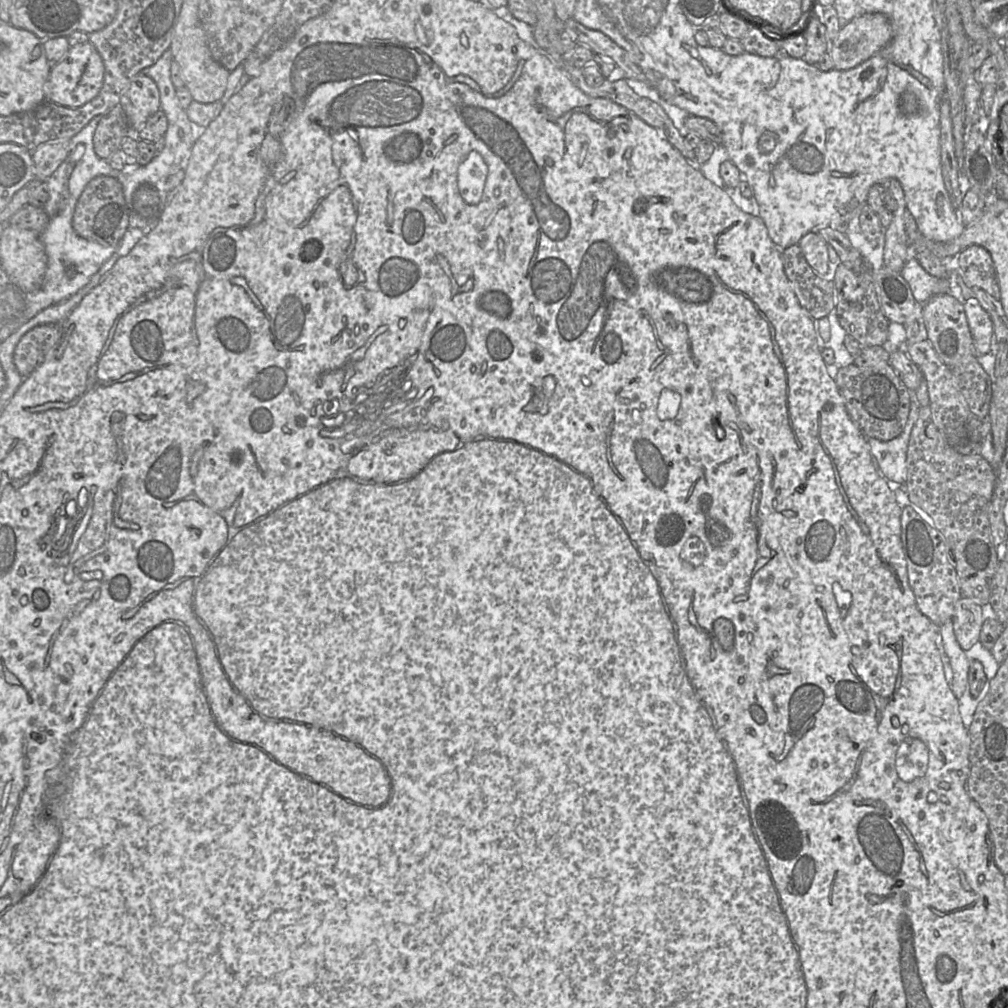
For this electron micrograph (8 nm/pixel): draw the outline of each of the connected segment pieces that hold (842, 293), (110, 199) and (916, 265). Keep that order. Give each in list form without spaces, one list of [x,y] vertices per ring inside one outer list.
[[[862,257],[851,262],[842,262],[835,270],[833,282],[836,290],[838,321],[847,335],[863,347],[884,346],[888,340],[889,320],[885,317],[876,293],[875,270]]]
[[[109,176],[92,179],[76,203],[72,226],[79,236],[87,240],[103,246],[117,245],[129,228],[129,213],[121,183]]]
[[[914,257],[906,261],[901,274],[908,282],[915,300],[921,305],[931,297],[941,294],[941,289],[947,286],[950,279],[930,275]]]

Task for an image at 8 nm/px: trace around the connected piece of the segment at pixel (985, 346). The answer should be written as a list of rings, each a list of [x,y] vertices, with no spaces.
[[[970,299],[965,304],[965,314],[974,340],[976,353],[978,356],[984,355],[990,351],[991,342],[995,336],[992,319],[977,300]]]

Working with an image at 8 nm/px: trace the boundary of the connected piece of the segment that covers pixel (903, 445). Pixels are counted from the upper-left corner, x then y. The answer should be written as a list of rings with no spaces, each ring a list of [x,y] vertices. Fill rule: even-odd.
[[[906,424],[903,432],[890,441],[867,438],[871,454],[889,481],[903,484],[907,479],[906,455],[913,424]]]

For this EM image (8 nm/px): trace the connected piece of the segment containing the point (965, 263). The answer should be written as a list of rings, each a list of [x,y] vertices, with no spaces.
[[[979,245],[965,248],[953,260],[952,270],[957,270],[966,285],[978,287],[1000,302],[997,272],[987,249]]]

